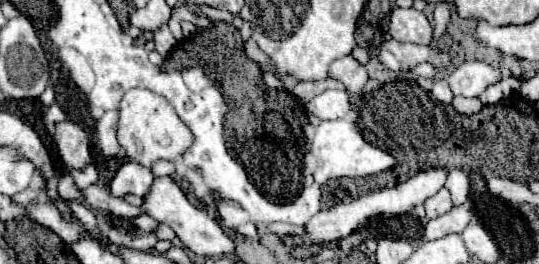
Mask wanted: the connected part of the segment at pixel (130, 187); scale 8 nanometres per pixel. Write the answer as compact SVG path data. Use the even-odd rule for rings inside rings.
M126 162L124 170L118 170L118 196L136 194L144 196L150 190L154 176L148 168L140 166L138 162Z

